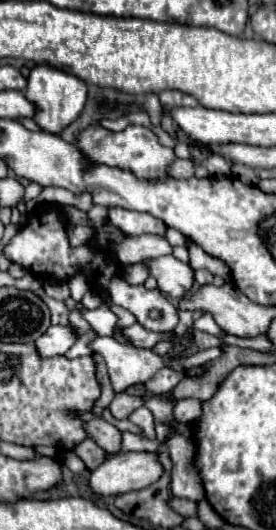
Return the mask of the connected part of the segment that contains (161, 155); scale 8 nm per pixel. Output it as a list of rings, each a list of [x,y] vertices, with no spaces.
[[[130,125],[120,133],[108,131],[104,127],[88,127],[80,133],[76,147],[94,163],[104,163],[104,165],[112,165],[112,167],[120,167],[120,169],[128,169],[132,171],[136,177],[140,179],[152,179],[152,177],[162,177],[166,175],[168,165],[176,159],[174,151],[160,145],[158,137],[154,135],[152,129],[140,127],[140,125]]]

